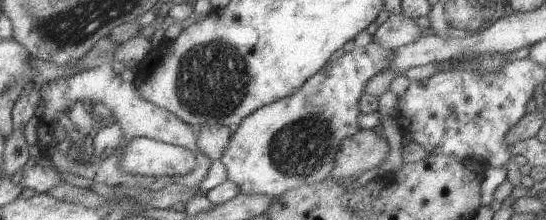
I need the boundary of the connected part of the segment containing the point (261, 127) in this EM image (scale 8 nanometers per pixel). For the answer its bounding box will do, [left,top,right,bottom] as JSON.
[220,42,394,197]

